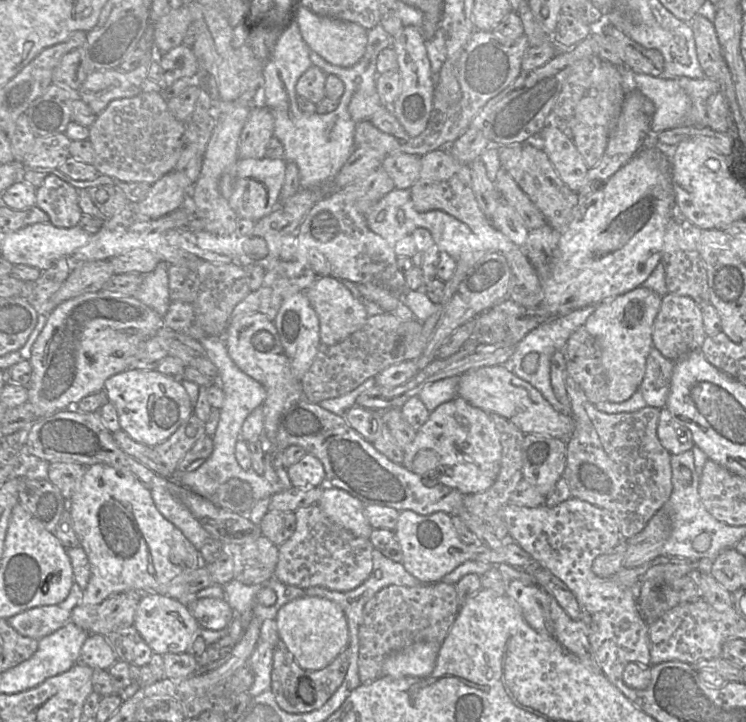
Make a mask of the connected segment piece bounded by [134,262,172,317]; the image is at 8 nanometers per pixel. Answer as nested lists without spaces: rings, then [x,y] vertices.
[[[160,262],[147,273],[134,296],[164,317],[172,301],[169,293],[168,264]]]

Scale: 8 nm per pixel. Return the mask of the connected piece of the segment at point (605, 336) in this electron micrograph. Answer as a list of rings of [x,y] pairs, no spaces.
[[[639,287],[598,304],[582,326],[594,337],[602,351],[602,363],[608,379],[608,399],[614,403],[627,401],[639,390],[648,354],[653,348],[652,329],[661,307],[661,296]]]

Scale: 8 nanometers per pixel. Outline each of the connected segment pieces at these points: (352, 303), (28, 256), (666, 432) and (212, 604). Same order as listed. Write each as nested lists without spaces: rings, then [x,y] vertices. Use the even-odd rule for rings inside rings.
[[[319,276],[307,289],[307,297],[318,315],[320,341],[325,345],[335,345],[358,331],[369,317],[364,305],[336,277]]]
[[[50,221],[35,223],[10,233],[3,242],[1,255],[13,265],[25,264],[44,271],[60,259],[73,256],[73,252],[86,245],[90,238],[91,234],[80,225],[64,228]]]
[[[667,407],[660,409],[657,436],[672,455],[690,451],[695,446],[691,431],[673,417]]]
[[[192,599],[187,607],[199,626],[206,630],[224,630],[235,618],[235,613],[226,599]]]

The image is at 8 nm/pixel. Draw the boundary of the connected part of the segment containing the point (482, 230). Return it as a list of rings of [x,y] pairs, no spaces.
[[[438,149],[421,155],[419,178],[409,190],[413,205],[418,211],[439,210],[464,221],[484,241],[479,252],[488,252],[491,249],[509,252],[515,247],[503,233],[493,227],[480,206],[478,196],[473,190],[470,166],[458,160],[447,149]]]

